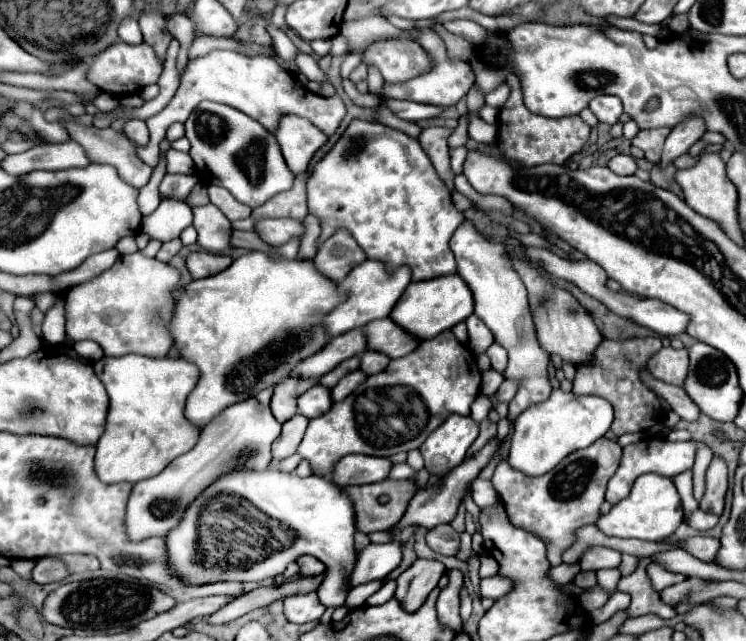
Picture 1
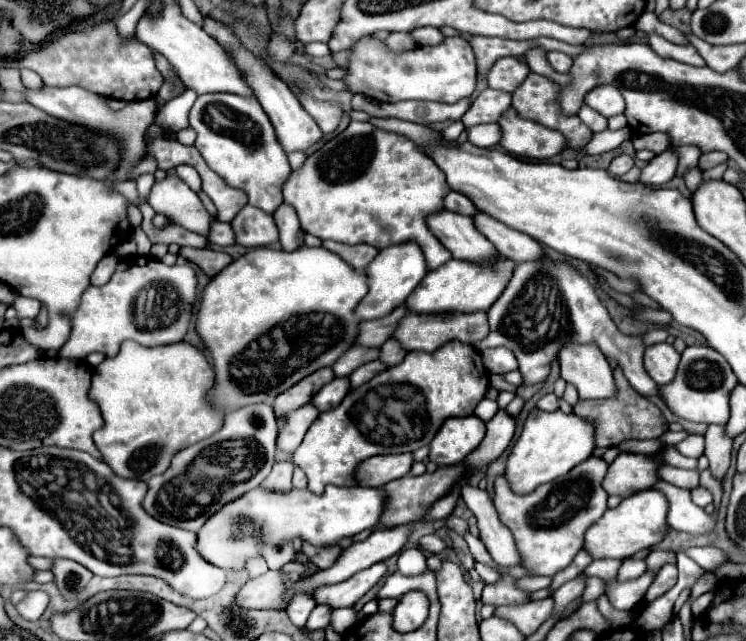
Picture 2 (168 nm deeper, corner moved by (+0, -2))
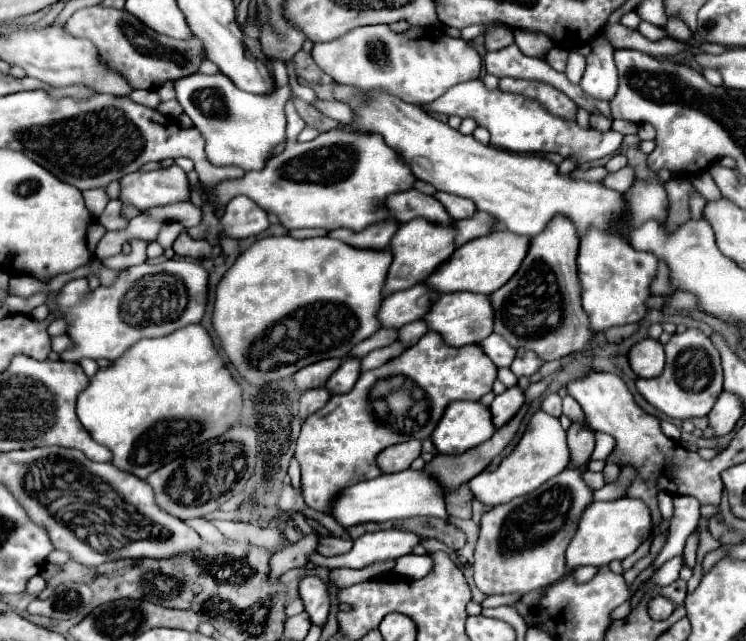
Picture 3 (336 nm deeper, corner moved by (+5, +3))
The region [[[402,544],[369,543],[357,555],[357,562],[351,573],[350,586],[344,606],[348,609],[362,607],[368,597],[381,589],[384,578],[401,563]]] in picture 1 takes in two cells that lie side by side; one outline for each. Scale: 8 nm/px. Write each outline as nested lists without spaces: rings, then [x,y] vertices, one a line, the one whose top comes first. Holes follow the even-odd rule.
[[[397,541],[390,543],[369,543],[357,555],[357,562],[351,573],[350,586],[374,581],[383,581],[401,563],[402,544]]]
[[[374,581],[357,585],[352,587],[349,594],[346,597],[344,606],[348,609],[355,609],[356,607],[362,607],[366,603],[368,597],[371,597],[376,591],[381,589],[384,581]]]

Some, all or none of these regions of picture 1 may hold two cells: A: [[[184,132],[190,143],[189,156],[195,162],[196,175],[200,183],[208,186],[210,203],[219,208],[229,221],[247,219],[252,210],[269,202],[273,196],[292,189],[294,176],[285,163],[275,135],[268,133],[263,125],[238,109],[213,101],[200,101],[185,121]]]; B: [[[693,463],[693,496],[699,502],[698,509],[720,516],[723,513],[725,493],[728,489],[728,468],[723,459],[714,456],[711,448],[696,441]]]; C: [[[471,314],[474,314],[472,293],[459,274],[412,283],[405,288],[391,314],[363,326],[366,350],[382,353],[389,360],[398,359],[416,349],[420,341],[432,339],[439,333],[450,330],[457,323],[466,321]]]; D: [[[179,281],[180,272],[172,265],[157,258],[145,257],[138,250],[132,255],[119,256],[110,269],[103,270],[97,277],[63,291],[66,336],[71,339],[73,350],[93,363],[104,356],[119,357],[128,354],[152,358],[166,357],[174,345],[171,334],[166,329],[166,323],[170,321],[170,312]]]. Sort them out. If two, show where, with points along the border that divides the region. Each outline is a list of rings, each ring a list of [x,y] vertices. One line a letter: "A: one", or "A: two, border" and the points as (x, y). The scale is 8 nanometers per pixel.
A: two, border (208, 186), (211, 183), (219, 184), (239, 201), (246, 204), (251, 210)
B: two, border (714, 456), (706, 469), (704, 491), (699, 501)
C: two, border (388, 315), (408, 334), (420, 340)
D: two, border (72, 343), (83, 339), (94, 340), (104, 355)

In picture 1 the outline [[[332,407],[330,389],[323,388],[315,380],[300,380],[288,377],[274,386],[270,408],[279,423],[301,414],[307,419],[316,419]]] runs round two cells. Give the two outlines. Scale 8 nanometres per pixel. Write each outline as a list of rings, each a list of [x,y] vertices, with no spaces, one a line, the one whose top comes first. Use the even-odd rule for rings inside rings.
[[[287,376],[277,386],[274,386],[270,408],[275,420],[283,424],[297,415],[299,396],[317,384],[318,381],[315,380],[300,380]]]
[[[315,385],[299,396],[298,414],[307,419],[316,419],[326,414],[332,407],[330,389],[323,388],[323,385]]]

